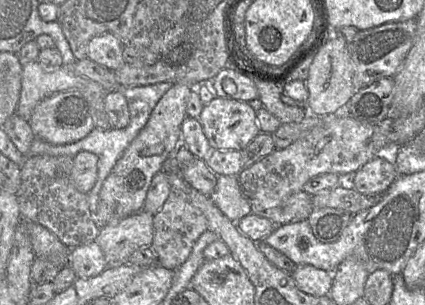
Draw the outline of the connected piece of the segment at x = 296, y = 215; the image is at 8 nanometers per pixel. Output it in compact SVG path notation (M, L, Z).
M304 190L296 192L284 200L249 200L251 212L266 217L276 225L307 220L315 209L312 196Z

